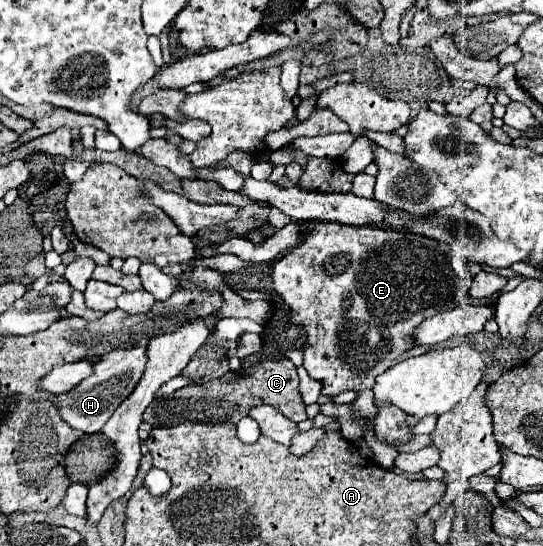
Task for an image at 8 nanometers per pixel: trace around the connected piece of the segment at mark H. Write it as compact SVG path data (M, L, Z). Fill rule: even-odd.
M131 348L131 350L113 350L113 352L105 354L95 364L93 374L89 378L85 378L79 386L75 386L75 390L69 390L67 394L51 396L51 402L57 406L59 416L63 420L67 420L67 424L71 428L77 428L85 434L101 432L105 422L115 412L115 408L123 402L123 398L127 398L133 392L135 384L143 376L143 370L147 364L145 352L147 352L145 348Z

